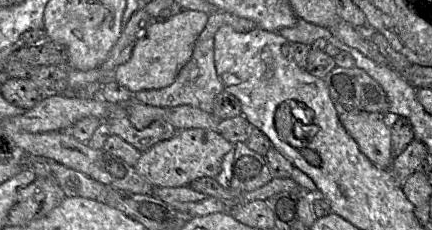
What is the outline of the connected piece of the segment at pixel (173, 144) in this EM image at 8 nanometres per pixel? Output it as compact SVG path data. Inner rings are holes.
M184 129L178 131L172 138L158 142L143 152L134 167L153 186L186 186L197 178L216 177L232 145L217 130Z

